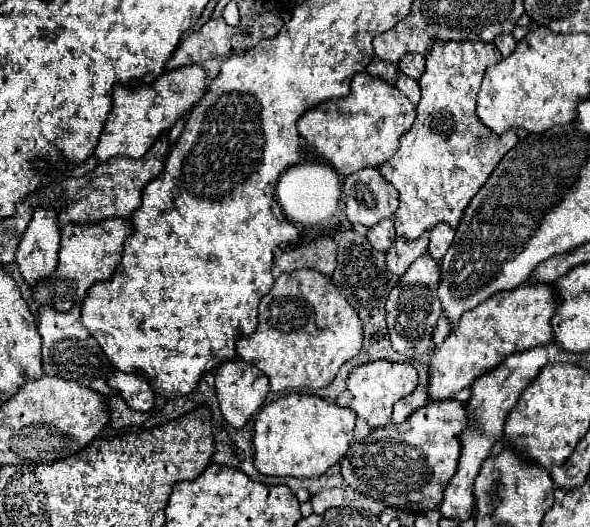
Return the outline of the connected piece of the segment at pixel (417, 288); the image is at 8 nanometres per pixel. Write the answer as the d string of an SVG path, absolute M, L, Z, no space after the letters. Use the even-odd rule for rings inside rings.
M424 253L420 259L416 259L408 271L400 277L398 285L390 291L388 303L386 303L386 323L390 341L396 353L404 357L414 357L420 353L426 353L432 345L432 331L442 315L440 299L436 295L440 283L440 263L434 261L428 253Z

